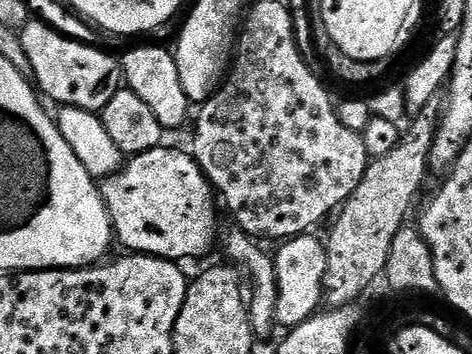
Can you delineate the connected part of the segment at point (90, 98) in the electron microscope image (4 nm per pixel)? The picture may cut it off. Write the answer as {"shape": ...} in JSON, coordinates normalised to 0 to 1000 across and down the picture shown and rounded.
{"shape":[[[78,51],[64,54],[59,73],[42,82],[40,99],[49,119],[49,144],[66,175],[66,215],[76,246],[89,263],[95,257],[108,280],[123,282],[123,297],[174,305],[186,316],[212,322],[227,299],[227,288],[235,288],[235,277],[244,277],[248,257],[261,246],[256,186],[246,155],[242,161],[229,158],[227,150],[212,147],[210,138],[195,136],[189,124],[169,124],[163,113],[144,113],[142,105],[127,102],[117,82],[85,68]]]}

